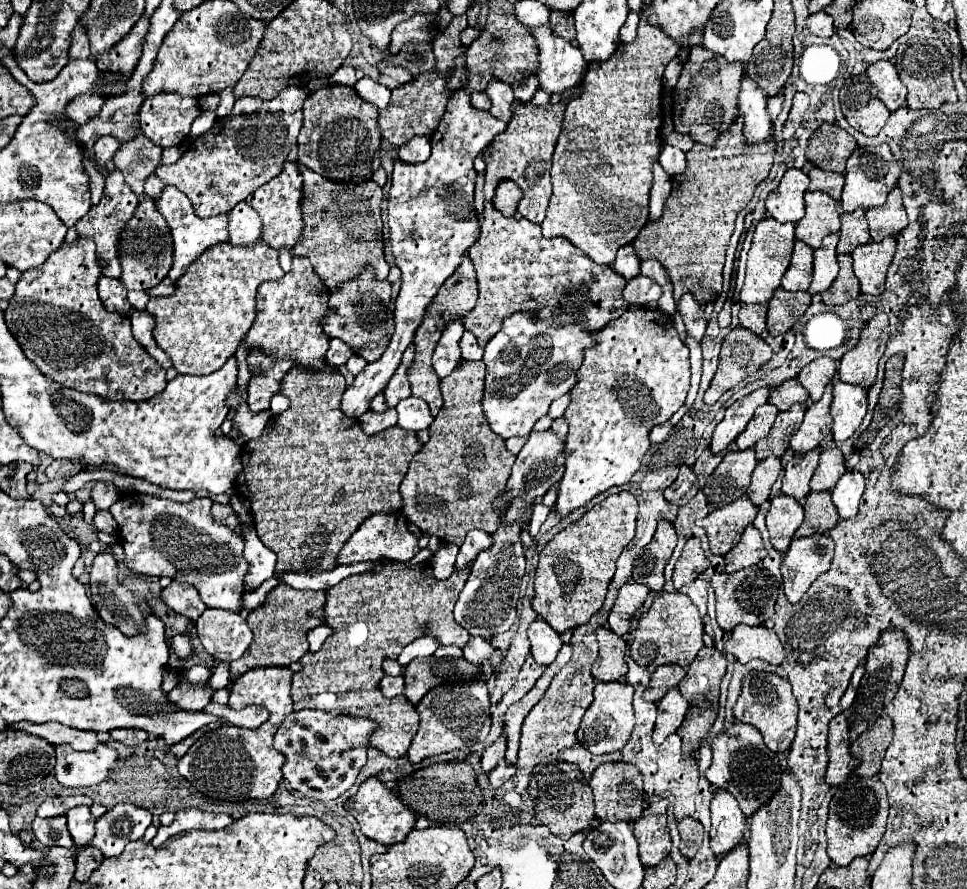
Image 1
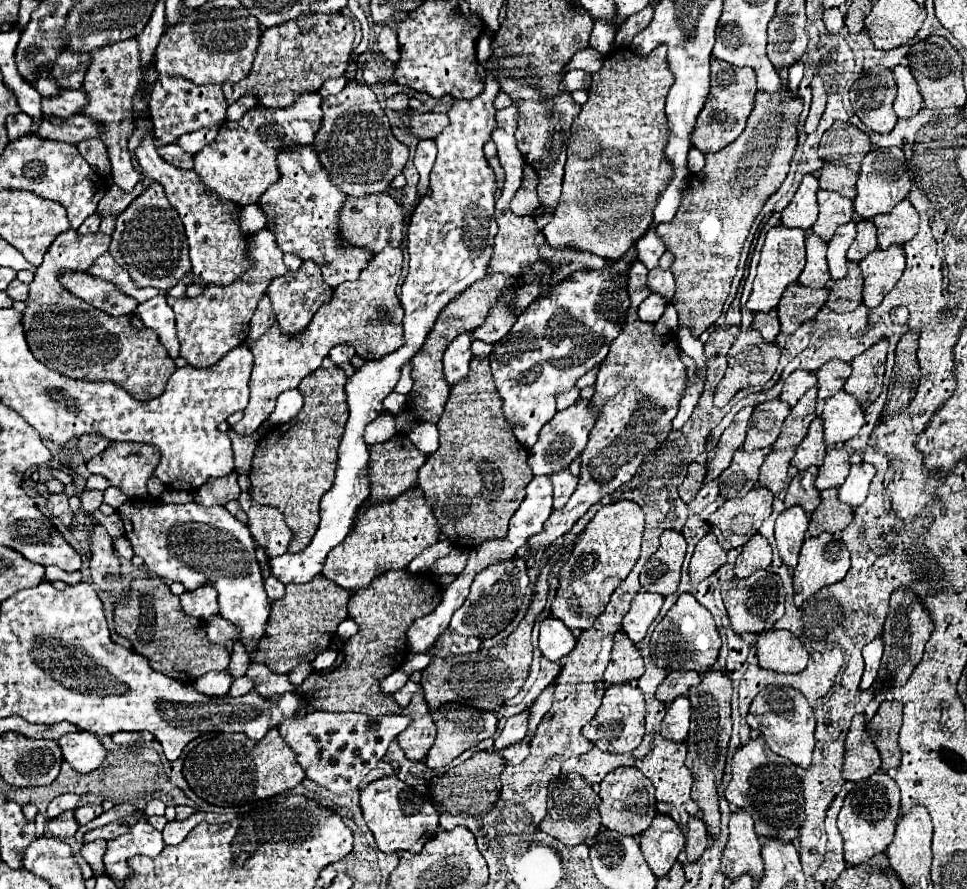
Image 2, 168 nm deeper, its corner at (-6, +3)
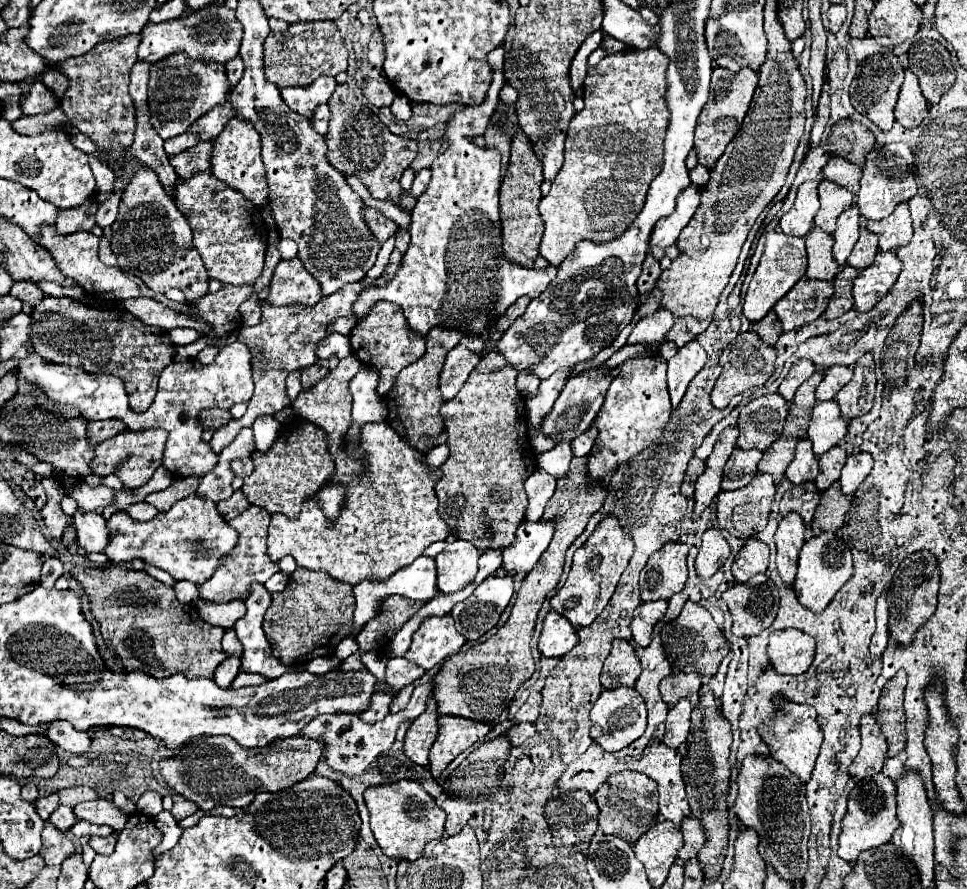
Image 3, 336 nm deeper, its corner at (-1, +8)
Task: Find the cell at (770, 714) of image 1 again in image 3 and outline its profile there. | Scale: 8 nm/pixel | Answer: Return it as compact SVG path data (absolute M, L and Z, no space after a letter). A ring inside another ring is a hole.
M773 700L773 704L777 706L777 712L773 718L769 718L767 722L763 722L757 732L763 738L763 742L769 746L769 752L775 760L779 760L781 764L785 764L793 774L797 774L803 782L809 780L813 766L815 766L815 758L819 754L819 746L823 742L823 734L821 728L817 726L815 720L815 712L809 706L801 706L797 702L791 700Z

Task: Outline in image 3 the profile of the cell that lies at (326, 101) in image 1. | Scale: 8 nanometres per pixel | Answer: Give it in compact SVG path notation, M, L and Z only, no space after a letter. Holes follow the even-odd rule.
M337 84L329 98L329 130L325 134L327 160L335 170L345 176L357 176L369 194L379 200L397 200L401 194L399 178L417 154L417 142L401 138L389 132L389 128L377 118L377 114L363 104L347 84Z

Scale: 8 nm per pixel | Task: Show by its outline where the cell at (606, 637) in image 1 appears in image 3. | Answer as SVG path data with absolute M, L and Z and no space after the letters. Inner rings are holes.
M613 640L611 654L601 670L601 684L605 688L633 686L641 672L641 662L629 640Z

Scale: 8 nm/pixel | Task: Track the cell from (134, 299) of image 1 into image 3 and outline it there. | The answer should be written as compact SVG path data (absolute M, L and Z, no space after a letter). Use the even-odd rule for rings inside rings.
M47 226L47 228L43 228L39 242L43 248L47 248L51 252L51 256L55 258L61 272L65 272L65 276L77 280L89 296L93 296L97 300L109 300L109 302L123 302L127 298L141 298L139 286L121 268L105 266L99 260L99 256L97 256L99 238L93 236L91 232L75 232L69 236L61 236L61 234L57 234L57 230L53 226Z

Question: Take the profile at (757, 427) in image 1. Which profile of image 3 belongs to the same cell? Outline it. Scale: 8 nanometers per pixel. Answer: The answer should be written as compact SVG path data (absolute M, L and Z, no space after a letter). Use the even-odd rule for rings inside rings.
M765 394L765 396L759 396L755 400L751 400L739 414L739 440L737 440L737 446L741 450L751 450L751 448L757 448L757 450L767 450L779 436L781 436L781 430L783 430L783 424L785 424L785 418L787 418L787 402L783 400L783 396L779 394Z

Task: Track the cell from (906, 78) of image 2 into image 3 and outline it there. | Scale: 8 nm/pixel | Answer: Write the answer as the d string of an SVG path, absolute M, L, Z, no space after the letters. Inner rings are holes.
M907 68L905 70L905 82L901 86L899 100L897 100L897 106L895 106L895 120L899 124L903 124L905 128L915 128L927 116L927 110L929 110L929 104L919 90L919 80Z

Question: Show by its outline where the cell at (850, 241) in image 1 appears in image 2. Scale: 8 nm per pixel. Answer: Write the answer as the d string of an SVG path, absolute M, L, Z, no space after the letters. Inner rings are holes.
M858 221L858 235L856 241L848 249L848 259L854 263L860 263L868 253L878 249L878 239L876 239L876 229L872 221Z

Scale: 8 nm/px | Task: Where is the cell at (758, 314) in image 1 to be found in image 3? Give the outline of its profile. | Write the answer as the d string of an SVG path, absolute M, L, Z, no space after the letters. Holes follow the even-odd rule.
M771 310L763 320L753 322L753 324L751 324L751 330L757 332L757 334L761 336L761 340L763 340L765 344L769 344L769 346L773 346L773 344L777 342L777 338L781 336L781 332L783 332L781 322L779 322L779 318L777 318L777 314L775 314L773 310Z

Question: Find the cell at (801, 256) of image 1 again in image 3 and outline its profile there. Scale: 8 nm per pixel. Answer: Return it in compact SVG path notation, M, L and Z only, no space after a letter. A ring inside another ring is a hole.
M815 226L805 236L805 244L807 244L807 260L809 260L805 276L817 280L833 280L839 272L839 264L831 256L833 236L825 234L821 228Z

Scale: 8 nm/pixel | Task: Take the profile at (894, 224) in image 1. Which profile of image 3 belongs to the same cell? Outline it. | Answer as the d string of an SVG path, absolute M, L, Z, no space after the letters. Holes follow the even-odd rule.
M901 202L895 212L879 222L867 222L867 230L879 236L879 250L897 250L911 240L911 216L907 202Z

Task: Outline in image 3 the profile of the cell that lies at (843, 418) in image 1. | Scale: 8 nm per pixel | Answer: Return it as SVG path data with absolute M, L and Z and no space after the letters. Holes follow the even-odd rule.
M835 400L817 402L807 432L807 436L813 442L813 452L821 456L829 448L837 446L845 434L847 434L847 420L841 416L839 404Z

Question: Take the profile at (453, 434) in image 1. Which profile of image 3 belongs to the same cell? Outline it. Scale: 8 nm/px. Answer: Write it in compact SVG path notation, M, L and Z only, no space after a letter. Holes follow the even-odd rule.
M485 352L481 354L479 364L473 368L459 394L453 400L443 402L441 406L449 458L445 464L439 466L441 478L435 482L435 494L439 498L439 516L449 524L457 538L469 540L479 550L505 548L515 538L515 530L521 524L527 506L523 482L537 468L535 452L533 448L529 448L525 402L519 390L515 388L515 378L517 372L511 366L507 366L507 360L501 354ZM487 530L493 532L493 538L489 546L481 546L481 536L485 536Z

